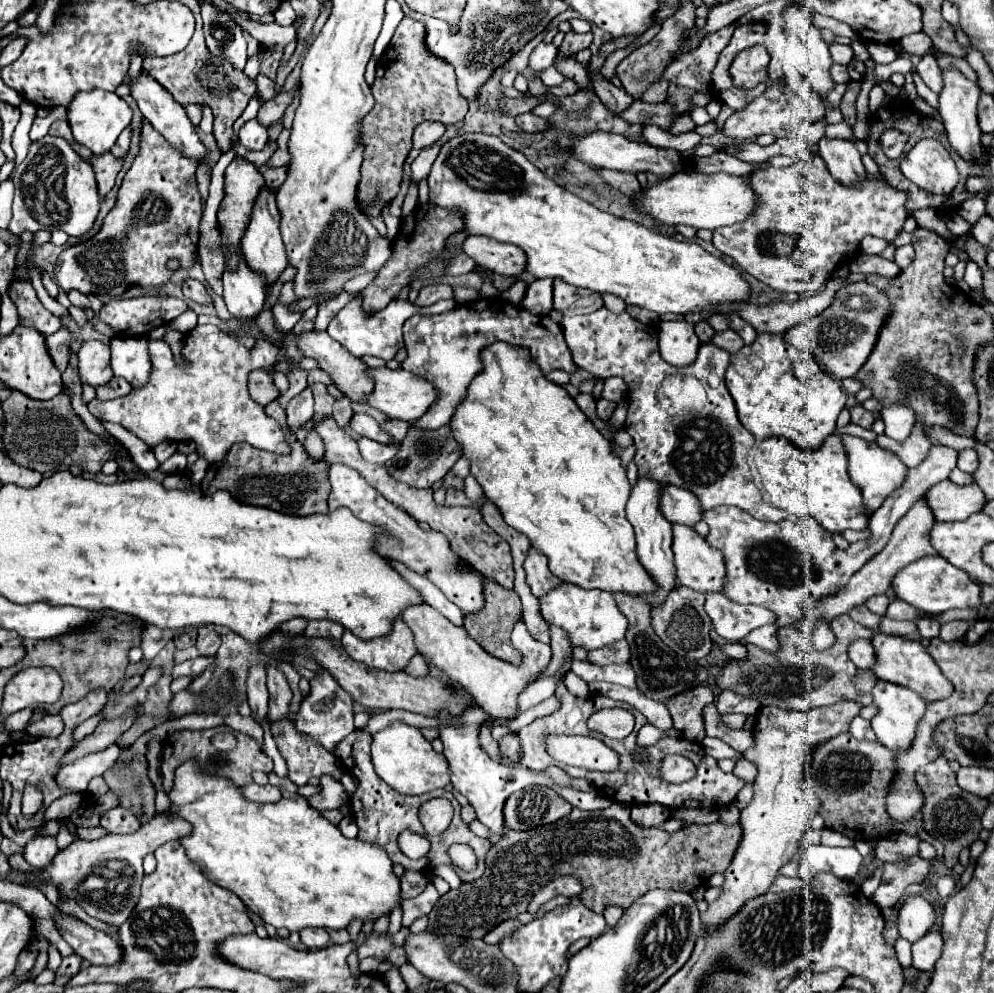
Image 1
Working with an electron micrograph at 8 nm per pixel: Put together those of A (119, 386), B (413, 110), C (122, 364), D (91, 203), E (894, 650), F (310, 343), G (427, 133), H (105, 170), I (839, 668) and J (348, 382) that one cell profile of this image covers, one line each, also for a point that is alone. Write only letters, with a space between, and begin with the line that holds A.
A
B
C
D
E
F J
G
H
I

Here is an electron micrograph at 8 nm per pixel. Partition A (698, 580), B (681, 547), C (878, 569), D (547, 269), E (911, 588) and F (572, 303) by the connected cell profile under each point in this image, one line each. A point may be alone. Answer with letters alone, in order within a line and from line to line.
A B
C
D
E
F

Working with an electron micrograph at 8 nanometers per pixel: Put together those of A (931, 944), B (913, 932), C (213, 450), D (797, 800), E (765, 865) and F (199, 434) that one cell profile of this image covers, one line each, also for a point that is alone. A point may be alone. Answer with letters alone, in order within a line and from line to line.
A
B
C F
D E

